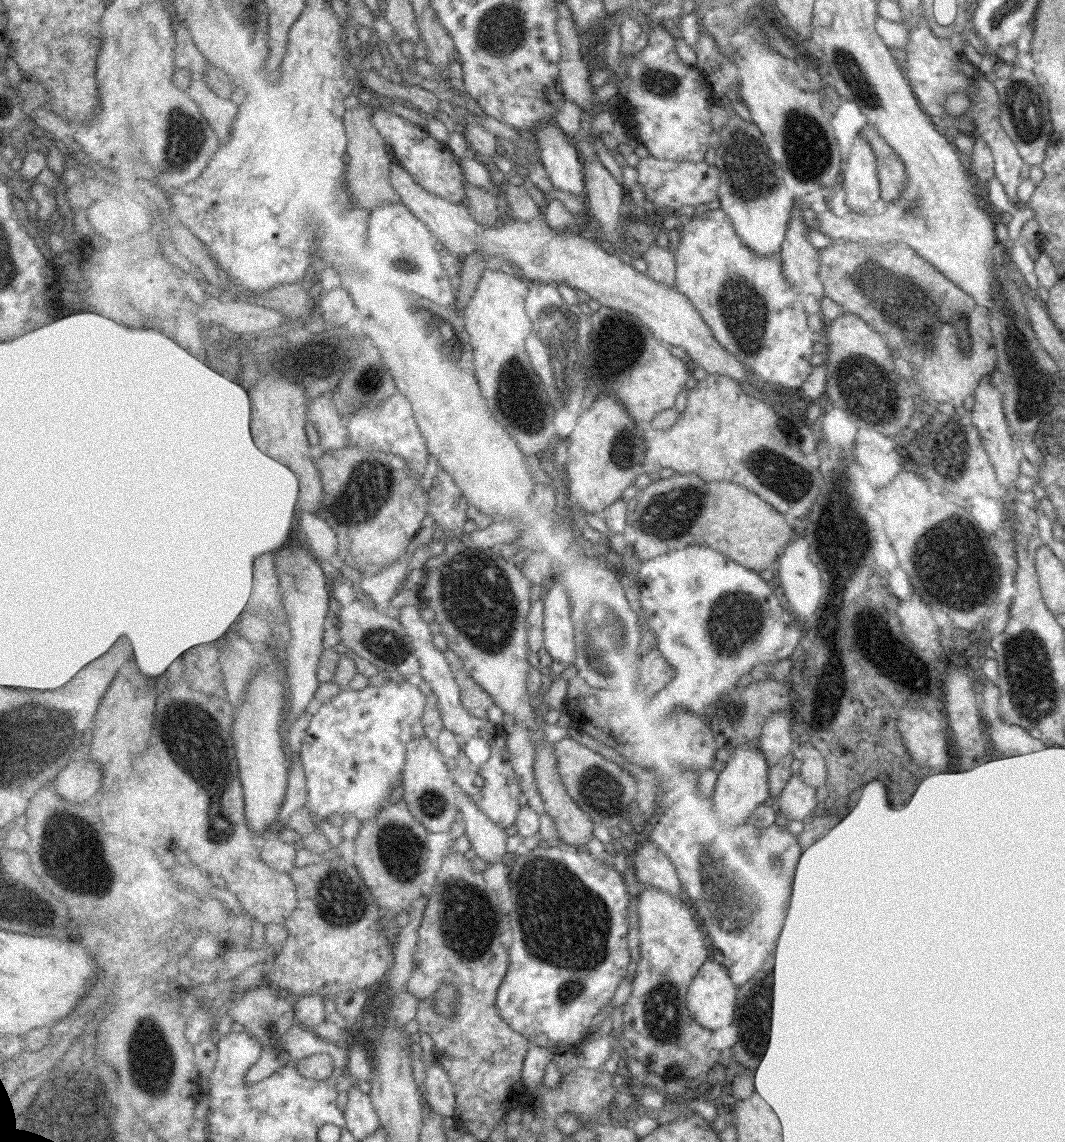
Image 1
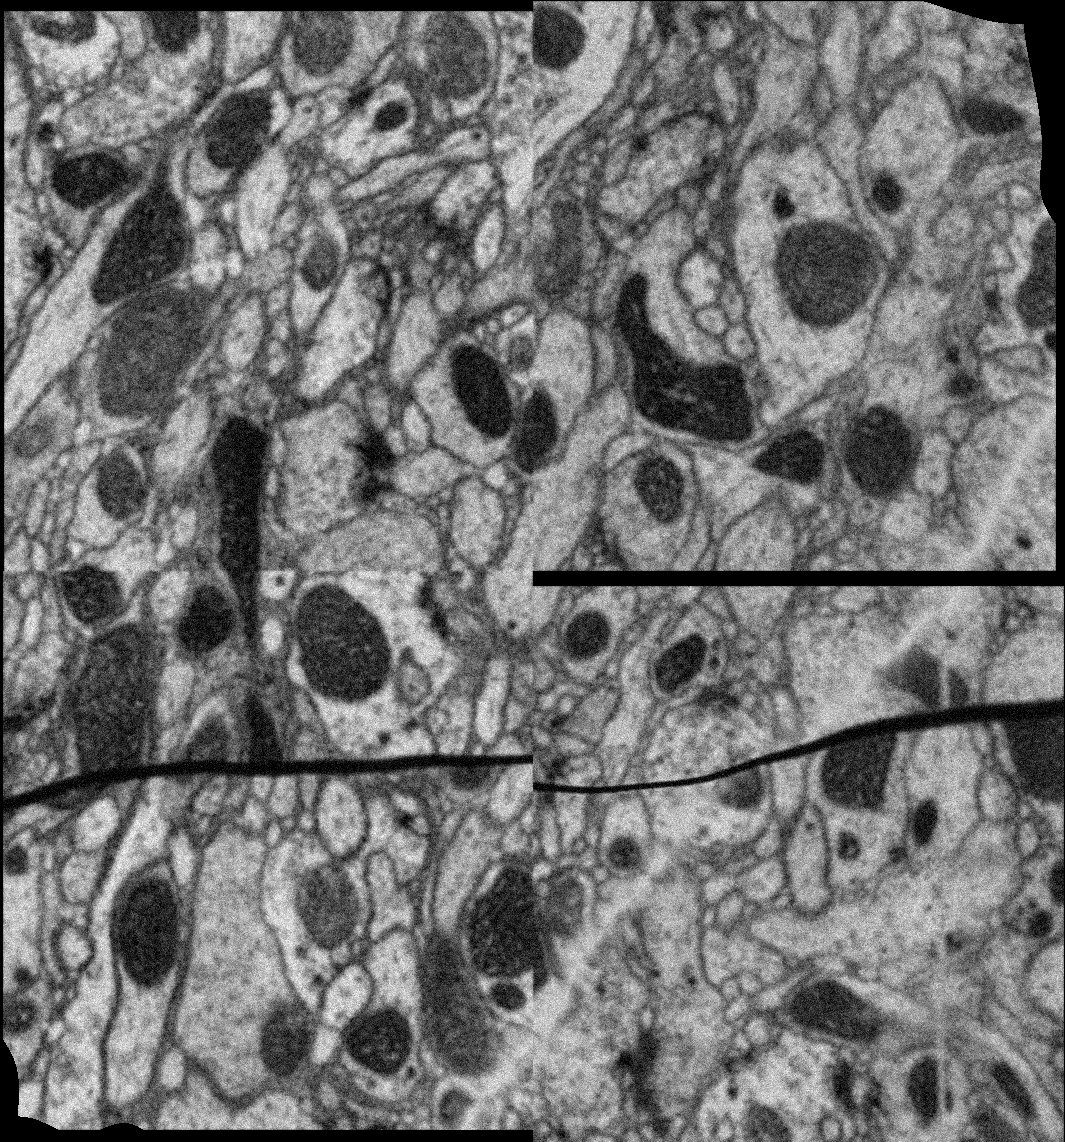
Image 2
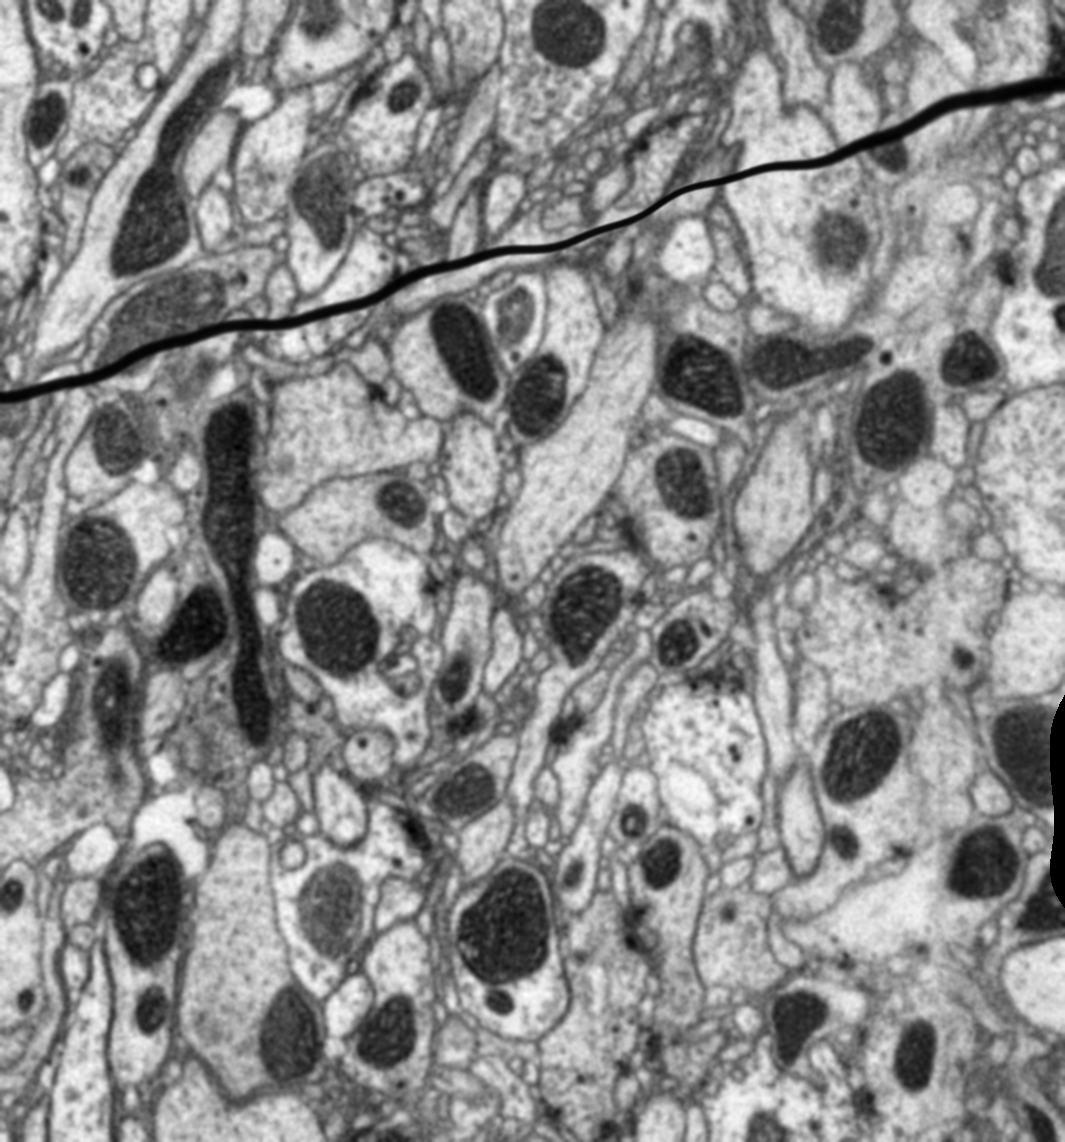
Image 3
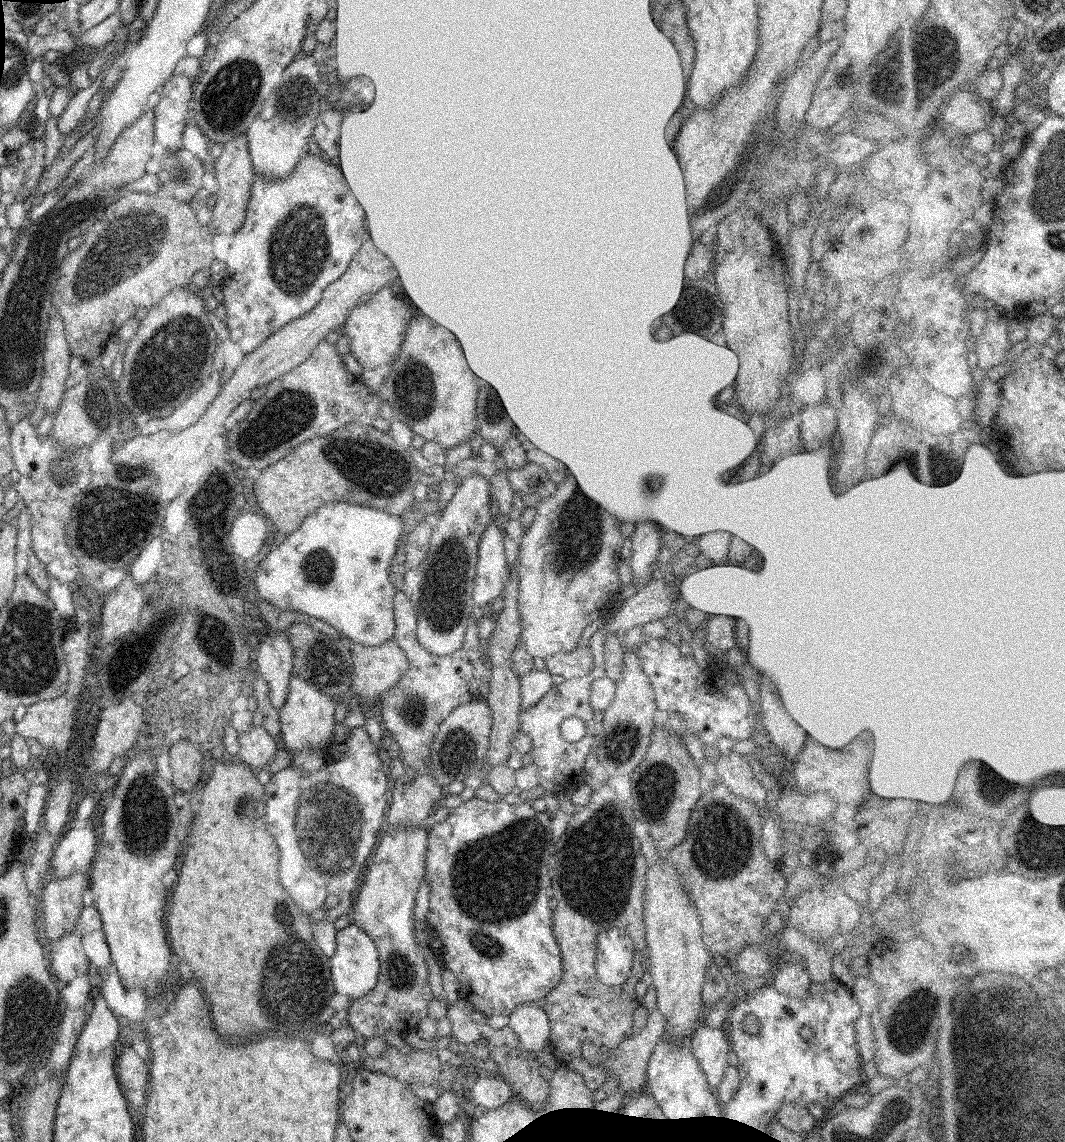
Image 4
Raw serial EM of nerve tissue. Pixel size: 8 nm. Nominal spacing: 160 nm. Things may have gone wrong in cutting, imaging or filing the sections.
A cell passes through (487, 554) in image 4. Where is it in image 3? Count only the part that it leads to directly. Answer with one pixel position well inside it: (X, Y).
(507, 639)

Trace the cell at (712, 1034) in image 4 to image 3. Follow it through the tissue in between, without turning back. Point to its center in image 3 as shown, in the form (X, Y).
(697, 1132)

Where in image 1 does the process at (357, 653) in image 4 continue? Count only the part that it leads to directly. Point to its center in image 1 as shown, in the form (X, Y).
(684, 737)

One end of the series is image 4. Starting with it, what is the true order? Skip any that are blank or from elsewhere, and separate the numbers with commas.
4, 1, 3, 2

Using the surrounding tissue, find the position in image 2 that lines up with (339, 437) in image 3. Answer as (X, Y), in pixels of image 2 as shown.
(341, 468)

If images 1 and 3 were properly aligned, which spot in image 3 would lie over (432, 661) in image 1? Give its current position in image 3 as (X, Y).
(628, 662)

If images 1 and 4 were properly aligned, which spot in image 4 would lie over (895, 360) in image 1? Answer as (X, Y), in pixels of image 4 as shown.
(151, 326)

